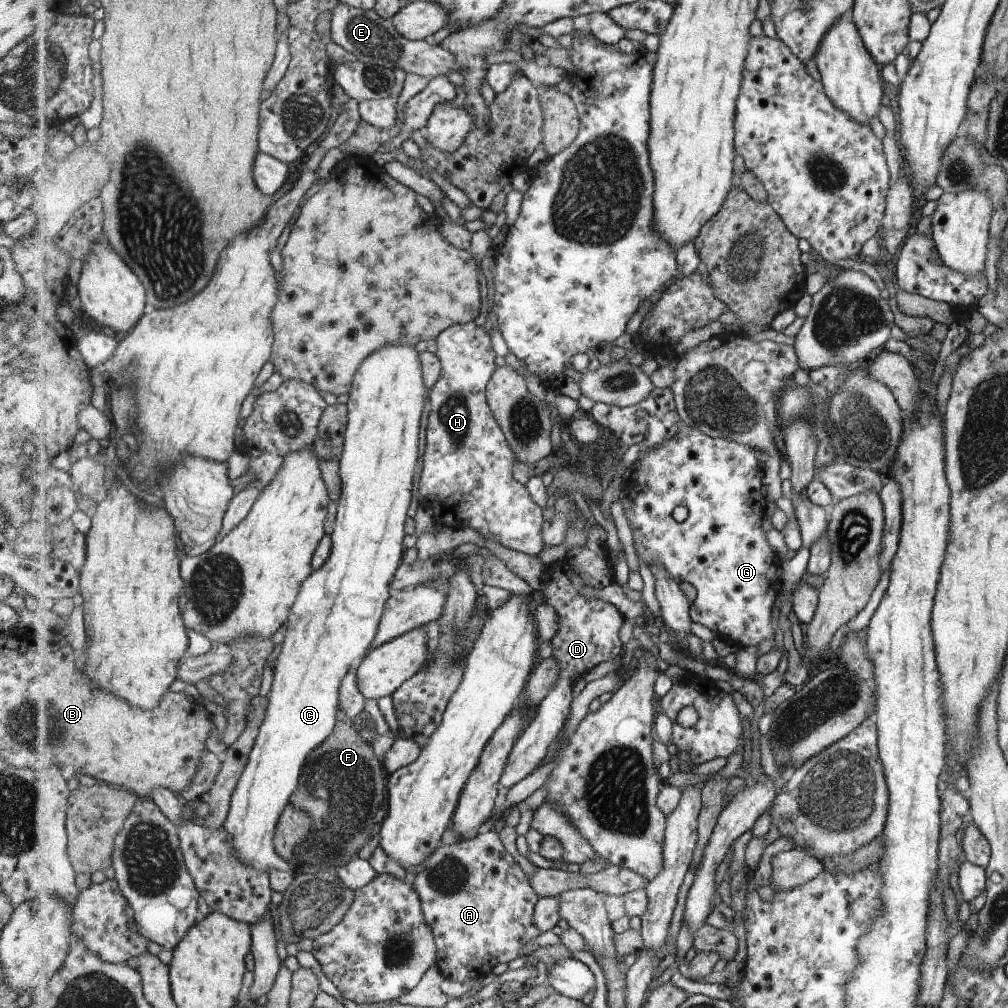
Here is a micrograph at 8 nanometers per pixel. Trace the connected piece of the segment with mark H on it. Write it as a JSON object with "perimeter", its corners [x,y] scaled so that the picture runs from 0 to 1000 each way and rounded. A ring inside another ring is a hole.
{"perimeter":[[[469,319],[446,324],[433,340],[438,369],[425,393],[428,408],[415,502],[427,504],[430,519],[440,524],[469,522],[467,526],[473,527],[471,539],[491,536],[502,544],[533,553],[541,545],[539,506],[527,496],[523,482],[509,474],[512,450],[484,401],[483,385],[494,367],[487,333]]]}

